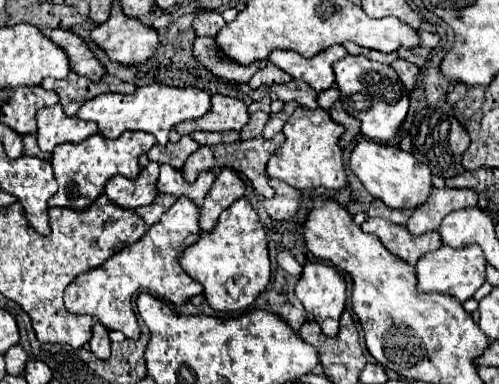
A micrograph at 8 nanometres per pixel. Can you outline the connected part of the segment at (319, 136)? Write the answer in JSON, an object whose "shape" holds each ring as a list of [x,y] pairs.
{"shape":[[[298,106],[298,110],[288,118],[284,124],[284,144],[276,154],[268,160],[266,172],[270,178],[278,178],[288,182],[290,186],[298,190],[314,190],[314,188],[330,188],[338,190],[346,186],[346,174],[342,164],[342,150],[338,146],[338,138],[344,134],[344,126],[336,124],[330,114],[322,108],[304,108]]]}

